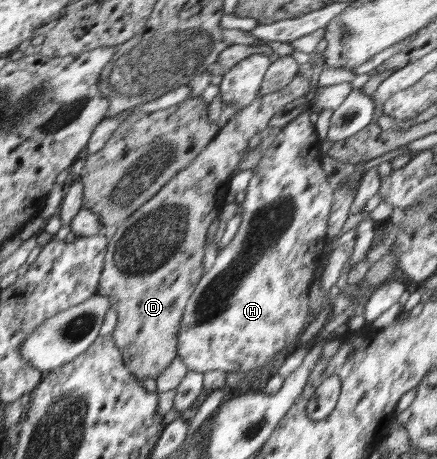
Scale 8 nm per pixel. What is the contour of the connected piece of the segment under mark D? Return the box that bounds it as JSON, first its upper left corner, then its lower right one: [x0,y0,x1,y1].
[97,73,310,383]

